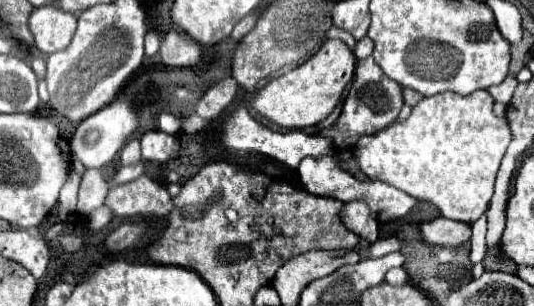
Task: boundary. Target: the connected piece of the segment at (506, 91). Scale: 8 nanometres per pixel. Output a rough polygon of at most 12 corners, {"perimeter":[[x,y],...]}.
{"perimeter":[[508,75],[500,85],[490,87],[494,101],[508,105],[514,95],[516,77]]}

